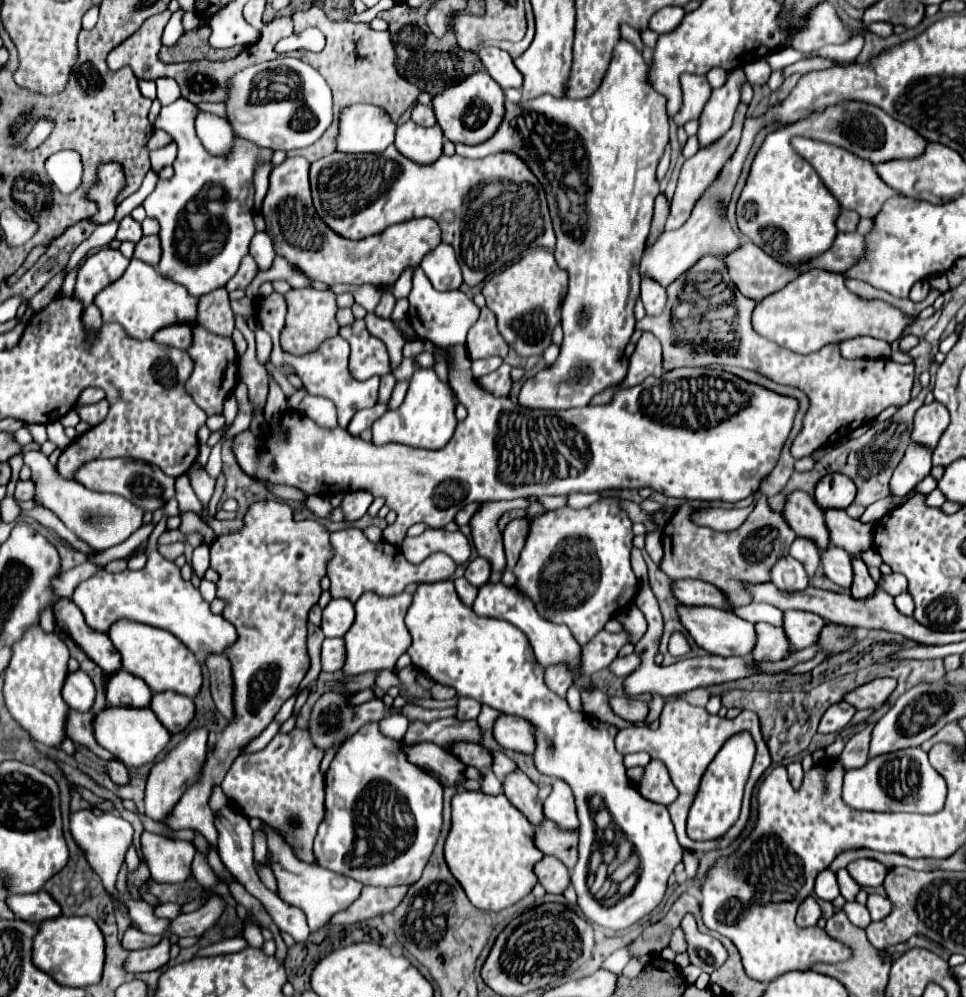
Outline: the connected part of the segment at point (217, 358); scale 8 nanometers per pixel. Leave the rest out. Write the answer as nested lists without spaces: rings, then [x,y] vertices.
[[[195,325],[193,327],[193,343],[187,349],[187,353],[195,363],[193,373],[187,379],[187,393],[191,393],[191,397],[207,413],[207,417],[221,415],[225,395],[229,395],[231,389],[235,389],[235,385],[237,385],[237,351],[233,347],[233,339],[215,335],[215,333],[207,331],[205,327]]]

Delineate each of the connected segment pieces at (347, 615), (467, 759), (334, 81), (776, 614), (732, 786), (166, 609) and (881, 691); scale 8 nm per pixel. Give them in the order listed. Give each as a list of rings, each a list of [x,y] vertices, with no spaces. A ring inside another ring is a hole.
[[[331,599],[331,603],[323,609],[321,629],[325,637],[343,637],[353,625],[355,609],[347,599]]]
[[[459,741],[459,743],[453,743],[449,753],[453,753],[459,761],[463,761],[465,765],[473,765],[477,767],[479,771],[481,769],[489,769],[491,767],[491,753],[481,747],[479,743],[465,743],[465,741]]]
[[[311,7],[307,11],[297,12],[292,16],[294,32],[300,33],[308,26],[315,26],[325,33],[327,45],[321,53],[311,51],[295,51],[295,57],[315,67],[333,93],[335,117],[343,107],[355,103],[373,103],[383,107],[393,121],[399,121],[403,111],[417,101],[419,89],[409,81],[403,81],[395,69],[395,47],[387,31],[373,31],[367,23],[353,25],[347,21],[333,21],[325,15],[320,7]]]
[[[749,603],[749,605],[743,605],[743,607],[737,607],[733,611],[737,617],[741,617],[743,621],[751,621],[751,623],[759,623],[759,621],[765,621],[765,623],[771,623],[771,625],[781,625],[781,619],[783,619],[783,613],[769,605],[769,603]]]
[[[739,733],[723,745],[723,749],[719,751],[719,755],[713,759],[707,773],[703,775],[701,789],[695,797],[695,803],[691,806],[686,825],[687,834],[691,839],[695,841],[719,839],[737,821],[741,811],[743,787],[749,777],[753,757],[755,757],[755,743],[749,733]]]
[[[163,515],[147,541],[147,565],[141,571],[125,569],[121,573],[107,573],[101,569],[87,581],[81,581],[71,599],[83,611],[87,625],[97,631],[107,631],[111,623],[125,617],[173,633],[193,653],[223,653],[235,641],[235,627],[221,615],[213,615],[209,603],[203,601],[191,581],[181,579],[179,567],[159,555],[157,540],[166,529],[167,515]]]
[[[875,679],[871,683],[865,683],[863,687],[857,687],[855,691],[845,695],[845,701],[849,701],[855,709],[875,709],[881,707],[887,697],[893,693],[893,689],[897,687],[897,679]]]

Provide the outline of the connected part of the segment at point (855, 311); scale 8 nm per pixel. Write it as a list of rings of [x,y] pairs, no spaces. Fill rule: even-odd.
[[[811,269],[797,277],[781,291],[765,297],[753,311],[753,329],[769,341],[787,347],[793,353],[809,355],[825,345],[841,343],[859,335],[869,335],[893,343],[905,327],[913,325],[915,317],[907,317],[897,307],[879,299],[859,299],[845,287],[839,273]]]

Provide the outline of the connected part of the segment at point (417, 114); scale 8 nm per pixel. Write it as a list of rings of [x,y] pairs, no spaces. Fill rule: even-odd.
[[[415,103],[413,111],[411,111],[411,119],[417,123],[417,125],[425,125],[425,127],[431,127],[435,125],[435,113],[433,113],[433,107],[427,107],[427,105],[421,105],[421,103]]]

